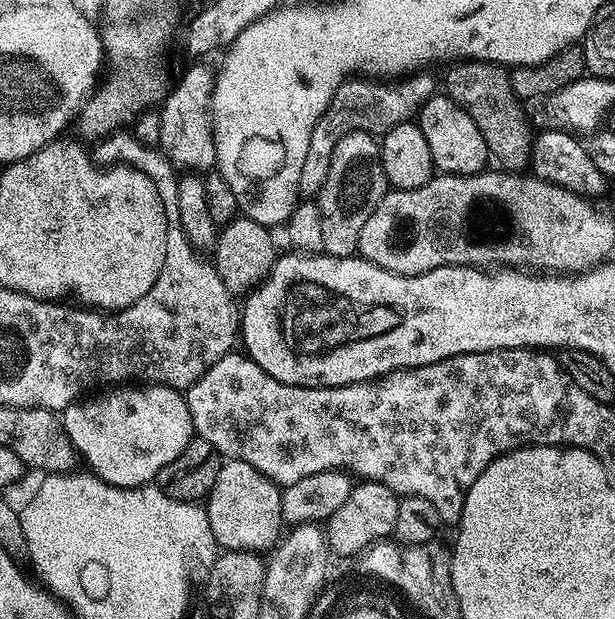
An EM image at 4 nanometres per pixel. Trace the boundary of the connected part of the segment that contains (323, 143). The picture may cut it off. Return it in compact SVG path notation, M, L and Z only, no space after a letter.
M427 73L408 74L400 87L394 87L391 84L394 82L376 81L371 77L351 77L340 84L309 137L309 153L305 153L305 165L301 165L300 192L307 197L318 196L321 185L325 185L325 173L329 173L329 161L333 161L335 146L349 132L368 131L373 136L382 137L398 123L414 120L423 102L437 91L434 77L423 74Z

